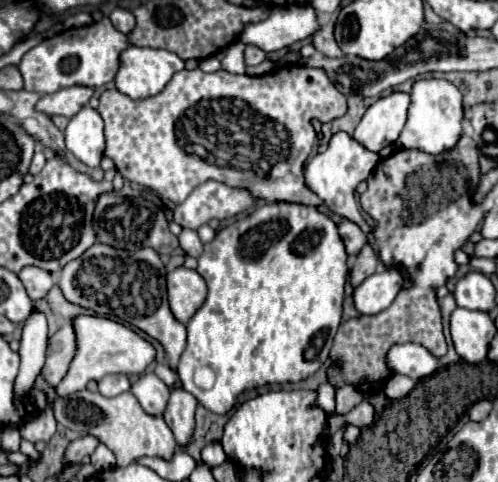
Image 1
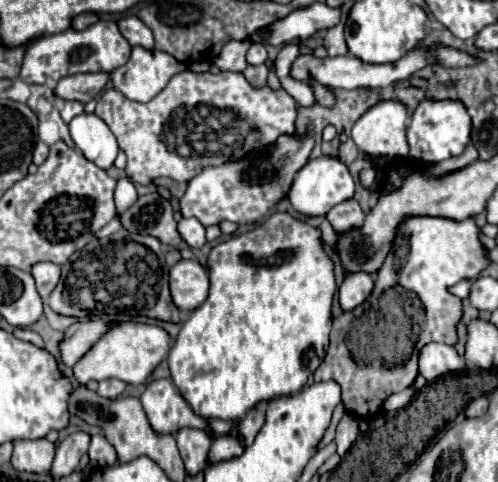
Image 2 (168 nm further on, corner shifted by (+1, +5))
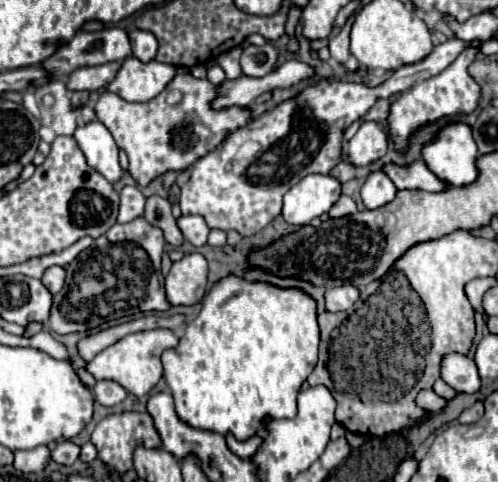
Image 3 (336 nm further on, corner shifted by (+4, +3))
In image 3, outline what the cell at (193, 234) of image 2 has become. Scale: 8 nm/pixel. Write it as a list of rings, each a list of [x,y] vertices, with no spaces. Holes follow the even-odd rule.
[[[190,214],[190,216],[180,216],[178,218],[178,226],[184,234],[184,238],[194,244],[194,246],[204,246],[208,240],[208,224],[204,222],[204,218],[200,218],[198,214]]]

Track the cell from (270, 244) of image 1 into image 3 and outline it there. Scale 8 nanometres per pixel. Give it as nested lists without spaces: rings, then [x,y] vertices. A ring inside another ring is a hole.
[[[232,276],[220,280],[210,290],[210,294],[204,298],[200,314],[186,324],[186,330],[184,330],[184,336],[180,338],[180,344],[162,354],[164,380],[166,380],[166,384],[168,384],[168,388],[170,388],[172,396],[174,396],[178,418],[182,422],[186,422],[188,426],[192,426],[192,428],[218,432],[222,436],[232,434],[236,440],[248,440],[248,438],[256,436],[256,432],[260,428],[264,428],[264,422],[266,422],[264,418],[272,418],[272,420],[294,418],[296,416],[296,396],[300,392],[300,386],[304,384],[308,374],[314,370],[316,360],[318,360],[318,340],[320,340],[320,332],[318,332],[318,322],[316,322],[316,302],[308,294],[304,294],[302,290],[294,290],[294,288],[292,290],[282,290],[282,288],[262,284],[262,282],[250,284],[250,282],[242,280],[242,278],[232,278]]]

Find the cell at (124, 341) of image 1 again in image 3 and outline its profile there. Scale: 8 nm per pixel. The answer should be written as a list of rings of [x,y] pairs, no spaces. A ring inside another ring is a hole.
[[[172,330],[136,332],[136,334],[128,334],[126,338],[118,340],[116,344],[108,346],[106,350],[102,350],[92,362],[86,364],[86,368],[88,368],[88,372],[92,372],[92,376],[96,380],[114,380],[120,386],[124,386],[130,394],[140,398],[140,396],[148,394],[162,378],[162,364],[160,364],[162,352],[176,348],[176,346],[178,346],[178,336]]]

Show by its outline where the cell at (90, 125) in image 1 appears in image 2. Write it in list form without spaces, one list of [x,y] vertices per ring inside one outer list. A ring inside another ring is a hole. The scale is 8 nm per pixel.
[[[79,114],[69,122],[71,138],[77,150],[99,168],[107,170],[119,152],[117,140],[109,126],[95,114]]]

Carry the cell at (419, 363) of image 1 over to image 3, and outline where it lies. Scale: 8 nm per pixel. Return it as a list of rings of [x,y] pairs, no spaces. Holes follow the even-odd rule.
[[[448,354],[442,360],[442,380],[464,394],[474,394],[480,390],[478,366],[472,358],[462,354]]]

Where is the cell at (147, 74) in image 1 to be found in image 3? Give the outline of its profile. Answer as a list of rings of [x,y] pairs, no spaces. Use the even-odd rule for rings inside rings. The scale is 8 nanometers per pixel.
[[[130,56],[122,62],[114,82],[108,86],[110,92],[118,94],[128,102],[148,102],[158,96],[176,76],[176,68],[162,62],[140,62]]]

